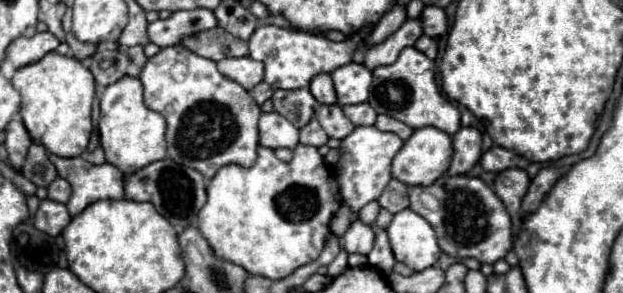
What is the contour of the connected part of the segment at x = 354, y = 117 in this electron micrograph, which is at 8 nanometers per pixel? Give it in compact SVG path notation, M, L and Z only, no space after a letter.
M361 102L355 106L343 106L343 112L355 126L373 126L377 118L375 110L367 102Z

